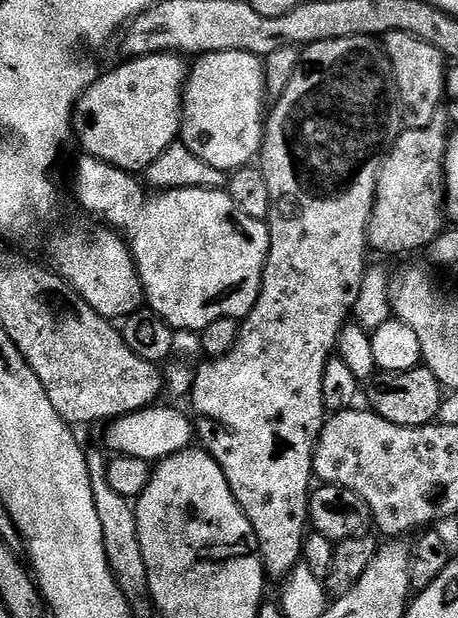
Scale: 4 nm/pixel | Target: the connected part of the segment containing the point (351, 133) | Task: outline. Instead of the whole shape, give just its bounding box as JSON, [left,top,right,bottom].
[191,35,402,580]

